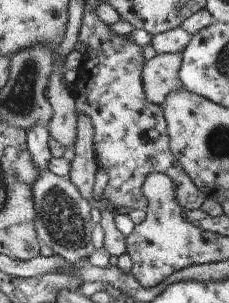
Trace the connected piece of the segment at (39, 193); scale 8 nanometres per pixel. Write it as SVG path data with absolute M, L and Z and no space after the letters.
M34 124L28 132L25 132L26 148L32 164L38 168L38 178L32 184L32 202L34 202L34 228L40 245L45 245L52 250L54 255L60 255L64 260L72 264L87 259L93 251L90 238L95 223L90 219L92 209L86 200L82 199L76 186L70 180L64 180L48 170L47 164L51 158L48 151L48 139L50 138L47 127L42 124Z

